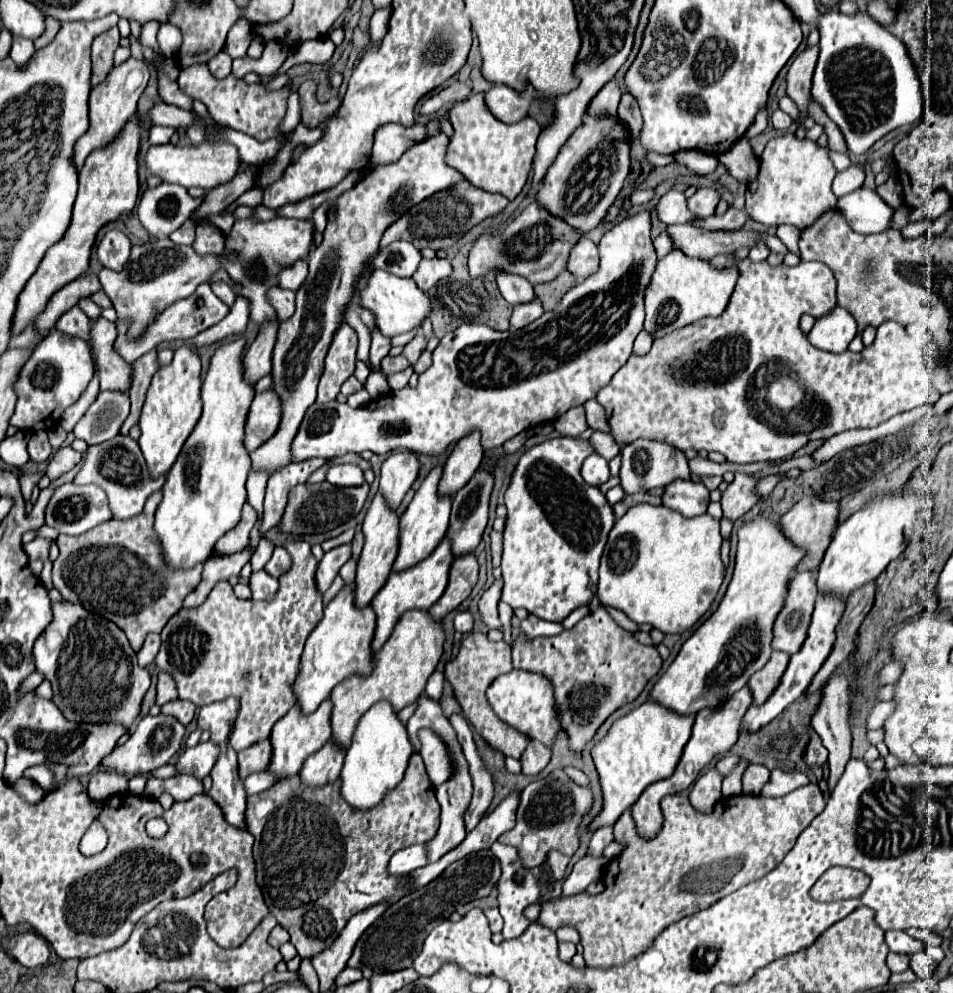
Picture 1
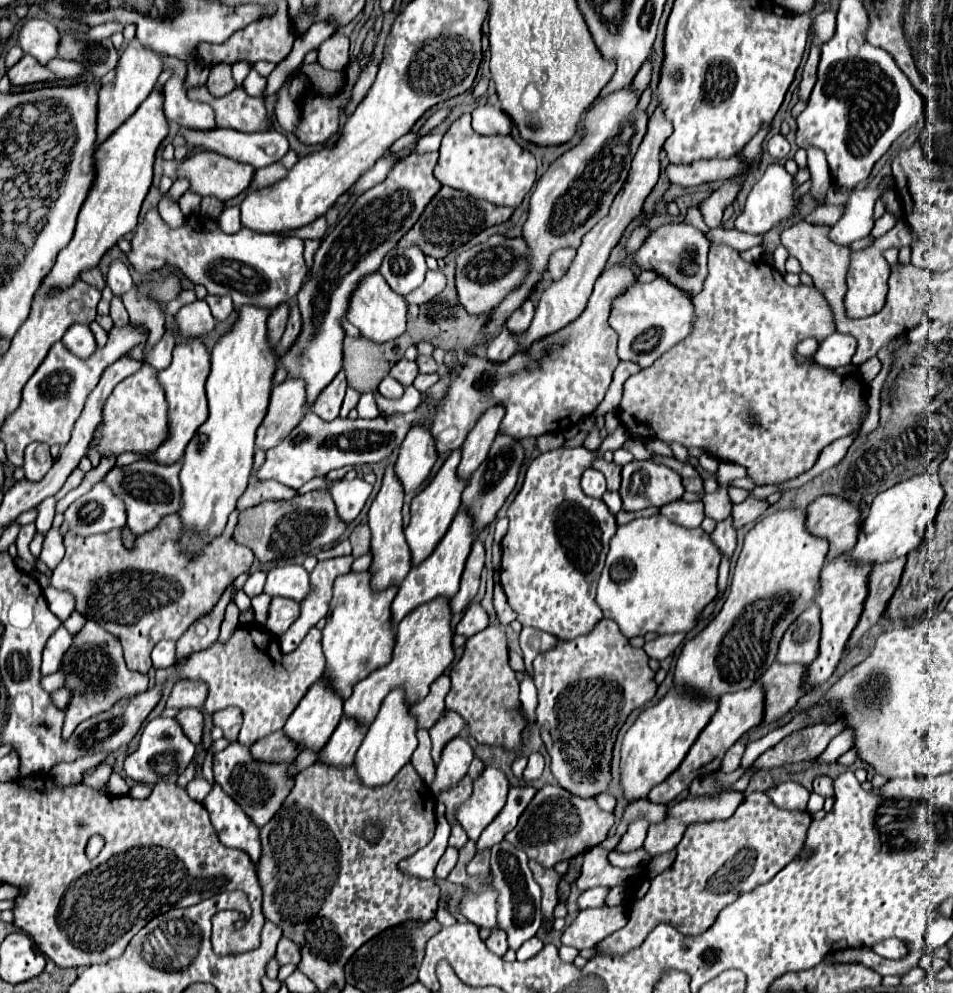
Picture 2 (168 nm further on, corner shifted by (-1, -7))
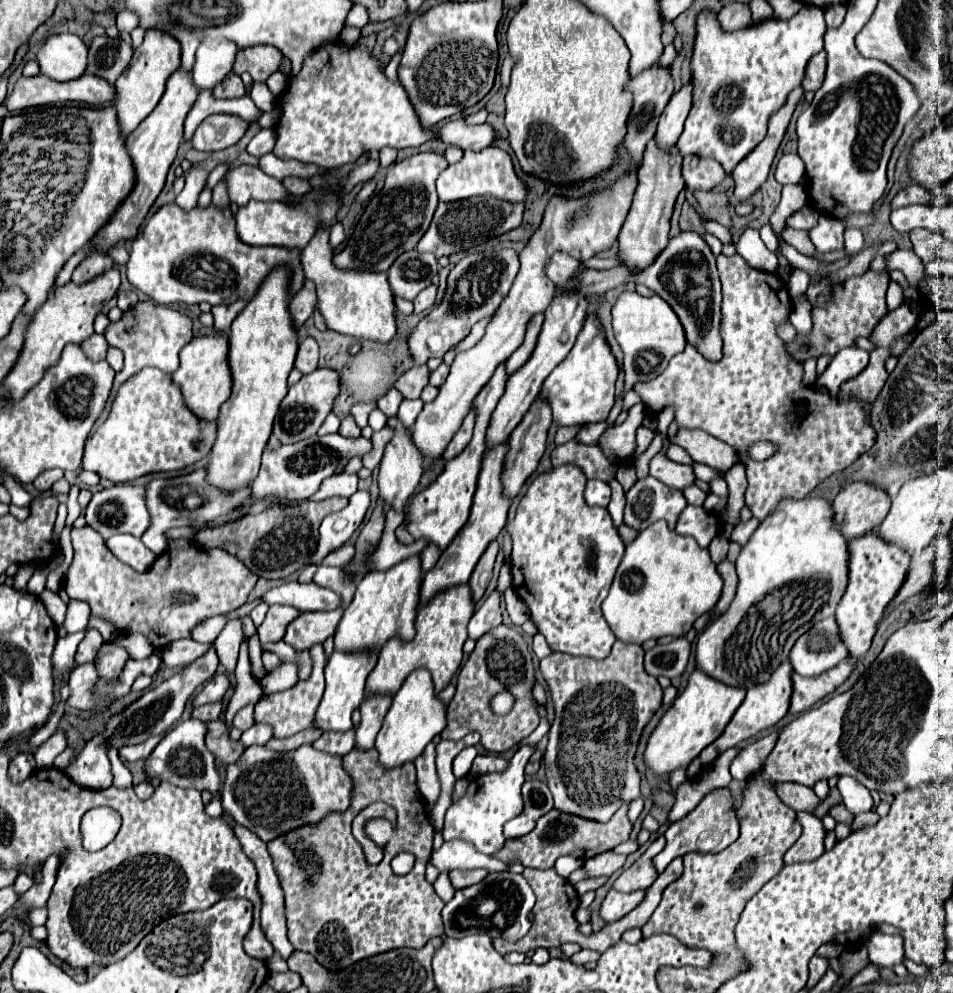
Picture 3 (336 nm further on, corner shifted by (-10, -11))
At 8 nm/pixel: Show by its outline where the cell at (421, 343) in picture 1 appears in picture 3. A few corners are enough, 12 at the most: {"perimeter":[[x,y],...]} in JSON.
{"perimeter":[[442,363],[436,371],[430,373],[430,385],[440,387],[450,367]]}

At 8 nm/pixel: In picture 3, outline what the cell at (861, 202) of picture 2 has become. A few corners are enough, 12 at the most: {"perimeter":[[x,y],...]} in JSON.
{"perimeter":[[822,213],[810,229],[820,253],[844,247],[844,227]]}

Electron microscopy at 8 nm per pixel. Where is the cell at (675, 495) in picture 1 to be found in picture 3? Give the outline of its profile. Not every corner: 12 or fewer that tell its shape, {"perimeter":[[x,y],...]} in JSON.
{"perimeter":[[688,505],[676,533],[708,547],[720,531],[718,517]]}

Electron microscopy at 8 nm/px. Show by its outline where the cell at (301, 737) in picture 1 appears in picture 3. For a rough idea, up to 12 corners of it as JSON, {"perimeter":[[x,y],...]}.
{"perimeter":[[372,653],[330,655],[312,727],[346,733],[376,665]]}

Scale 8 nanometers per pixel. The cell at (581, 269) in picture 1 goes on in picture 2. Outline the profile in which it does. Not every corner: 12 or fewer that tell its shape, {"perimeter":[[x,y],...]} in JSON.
{"perimeter":[[559,249],[549,259],[551,279],[563,277],[575,249]]}

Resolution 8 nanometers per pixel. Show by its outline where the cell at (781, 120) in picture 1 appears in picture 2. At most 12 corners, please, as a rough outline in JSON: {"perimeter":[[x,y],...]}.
{"perimeter":[[783,135],[767,143],[767,151],[775,161],[789,157],[789,143]]}

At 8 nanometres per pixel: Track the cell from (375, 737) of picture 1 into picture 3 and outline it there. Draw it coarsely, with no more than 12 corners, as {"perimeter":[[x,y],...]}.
{"perimeter":[[416,669],[376,737],[380,765],[414,761],[446,727],[432,677]]}

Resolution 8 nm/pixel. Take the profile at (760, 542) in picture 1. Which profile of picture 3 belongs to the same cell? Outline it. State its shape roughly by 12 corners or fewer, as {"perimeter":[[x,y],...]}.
{"perimeter":[[822,497],[784,499],[736,559],[696,665],[762,685],[848,583]]}

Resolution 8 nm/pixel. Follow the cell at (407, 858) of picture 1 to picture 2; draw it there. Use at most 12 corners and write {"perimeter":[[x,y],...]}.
{"perimeter":[[451,827],[435,833],[415,857],[399,867],[415,877],[433,879],[447,849]]}

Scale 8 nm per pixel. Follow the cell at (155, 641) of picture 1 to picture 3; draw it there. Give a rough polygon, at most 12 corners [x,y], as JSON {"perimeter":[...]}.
{"perimeter":[[188,637],[166,645],[164,665],[170,669],[186,667],[206,651]]}

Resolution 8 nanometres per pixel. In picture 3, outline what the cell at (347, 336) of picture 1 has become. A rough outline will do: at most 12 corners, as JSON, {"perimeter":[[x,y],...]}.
{"perimeter":[[332,411],[322,427],[318,435],[336,433],[340,427],[340,417]]}

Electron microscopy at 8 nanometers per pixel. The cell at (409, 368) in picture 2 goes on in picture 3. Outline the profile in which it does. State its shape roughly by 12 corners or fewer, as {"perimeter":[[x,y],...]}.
{"perimeter":[[414,365],[398,381],[396,389],[406,399],[420,397],[428,385],[428,367]]}

